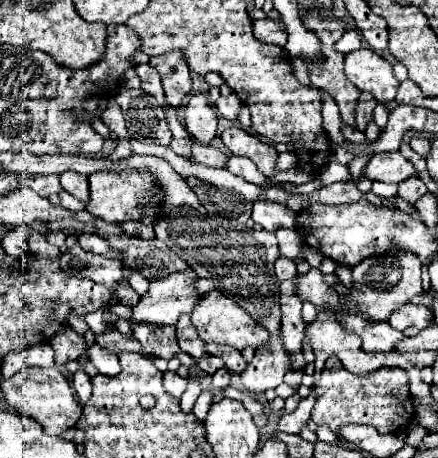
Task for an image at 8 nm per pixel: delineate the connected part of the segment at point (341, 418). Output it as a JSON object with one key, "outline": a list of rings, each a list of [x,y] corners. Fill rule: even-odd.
{"outline":[[[381,367],[367,375],[353,375],[347,369],[321,371],[317,383],[317,403],[313,407],[313,421],[317,425],[327,425],[333,433],[343,425],[363,423],[373,425],[379,433],[399,433],[409,421],[415,419],[415,405],[409,393],[409,377],[405,369]]]}

